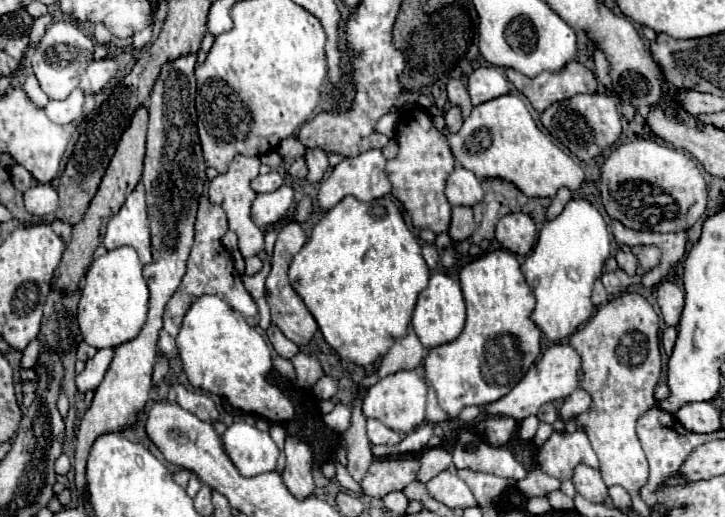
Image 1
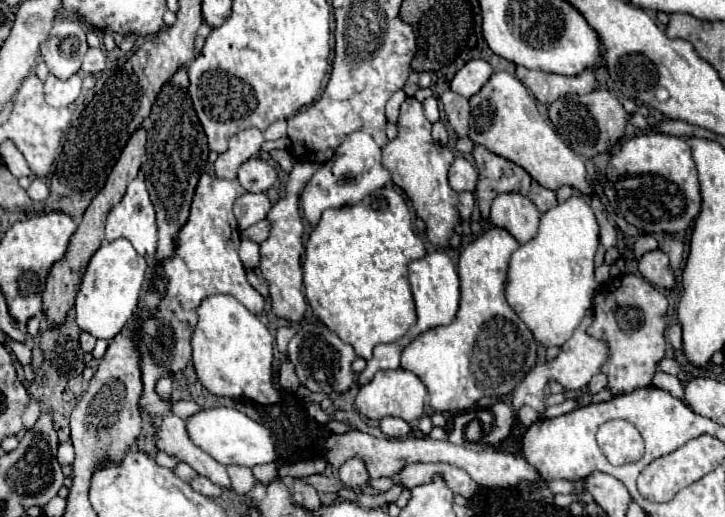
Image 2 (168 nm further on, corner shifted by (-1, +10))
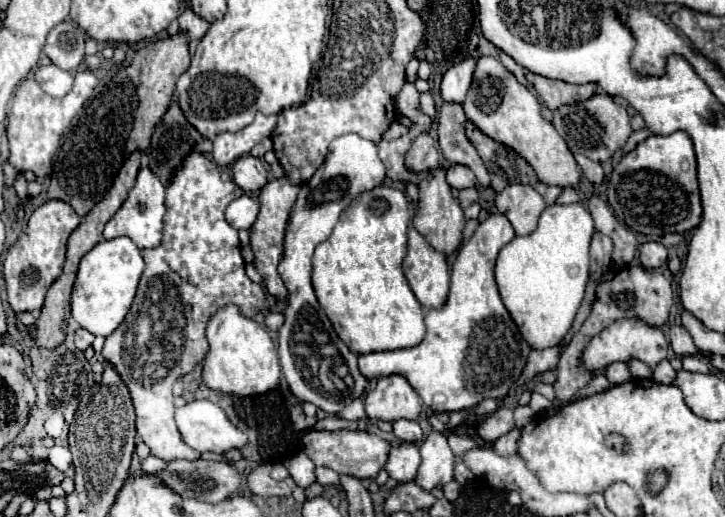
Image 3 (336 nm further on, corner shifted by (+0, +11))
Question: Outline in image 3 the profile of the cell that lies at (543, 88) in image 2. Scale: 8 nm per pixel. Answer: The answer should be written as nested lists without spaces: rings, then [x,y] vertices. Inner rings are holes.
[[[526,71],[526,79],[534,85],[536,93],[540,95],[540,99],[546,103],[548,109],[558,109],[560,105],[572,105],[576,101],[586,101],[596,93],[596,85],[594,83],[584,83],[584,85],[570,85],[566,81],[556,81],[556,79],[548,79],[536,73]]]

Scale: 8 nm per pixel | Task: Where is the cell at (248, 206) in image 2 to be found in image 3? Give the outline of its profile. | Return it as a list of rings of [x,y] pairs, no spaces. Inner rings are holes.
[[[242,195],[228,205],[226,221],[234,229],[250,229],[258,217],[258,211],[260,211],[260,203],[250,195]]]

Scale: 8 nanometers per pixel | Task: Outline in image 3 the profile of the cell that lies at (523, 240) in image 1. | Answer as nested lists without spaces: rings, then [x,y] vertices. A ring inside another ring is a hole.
[[[522,183],[508,185],[496,195],[494,203],[498,213],[508,217],[516,235],[530,235],[538,225],[538,217],[546,209],[544,199],[530,185]]]

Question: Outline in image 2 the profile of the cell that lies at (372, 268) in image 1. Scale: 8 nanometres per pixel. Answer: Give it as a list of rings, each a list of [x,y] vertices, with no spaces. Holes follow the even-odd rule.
[[[391,186],[379,188],[355,206],[323,212],[305,250],[307,302],[343,342],[355,348],[357,356],[369,360],[377,344],[399,340],[417,322],[407,266],[423,256],[425,246],[413,234],[403,196]]]

